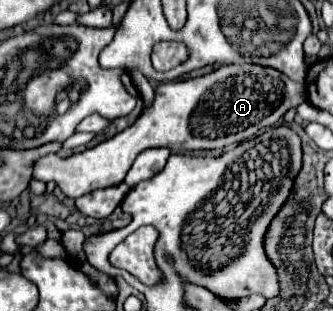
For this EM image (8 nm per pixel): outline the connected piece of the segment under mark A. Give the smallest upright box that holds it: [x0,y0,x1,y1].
[34,65,306,199]

